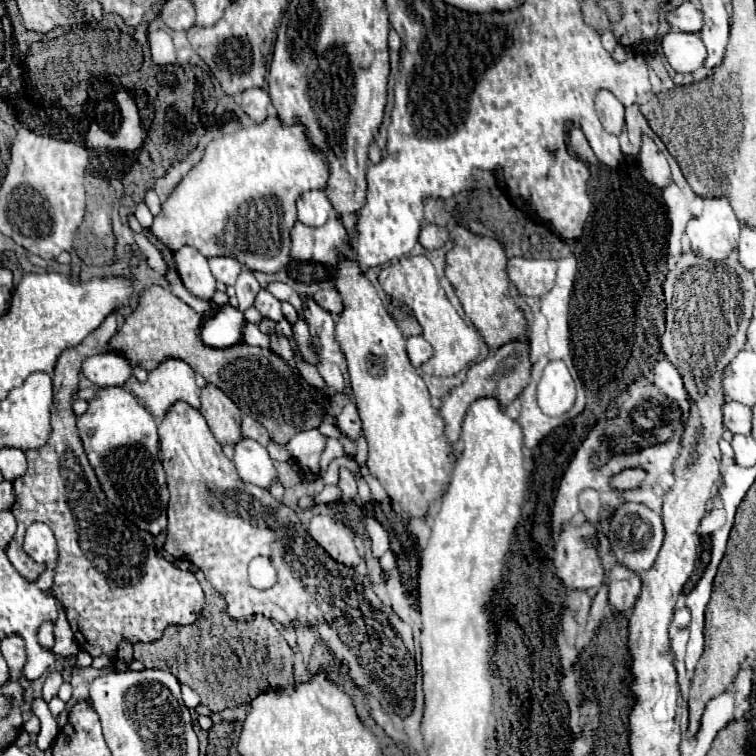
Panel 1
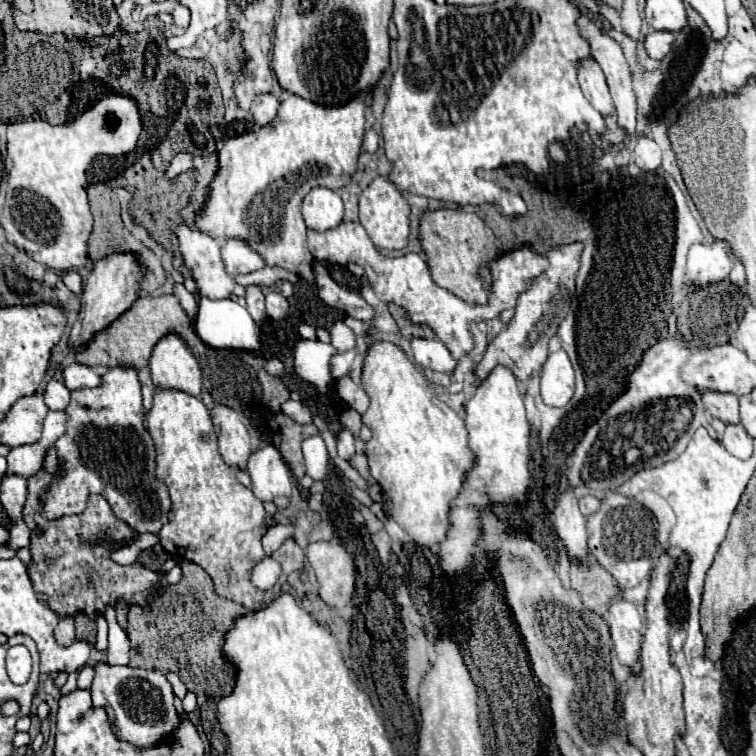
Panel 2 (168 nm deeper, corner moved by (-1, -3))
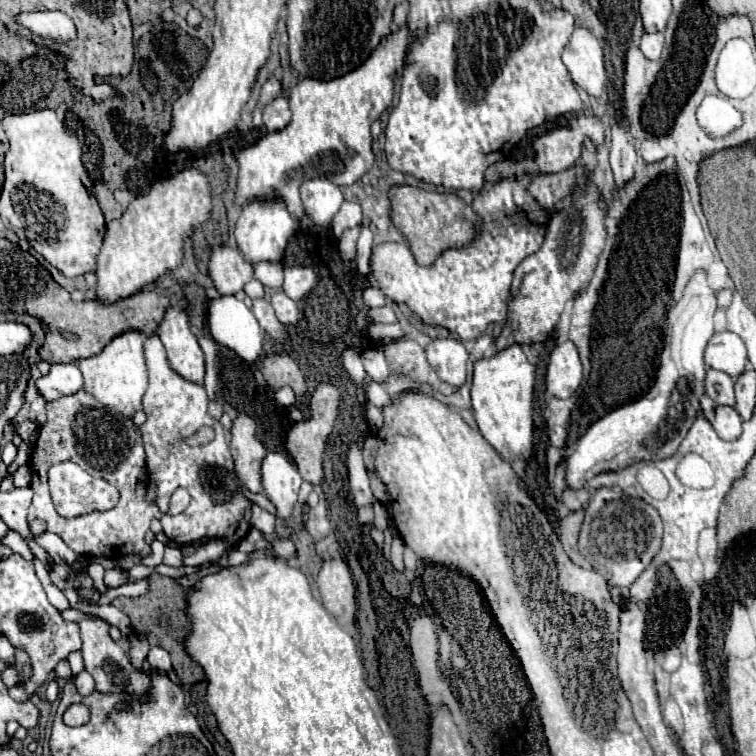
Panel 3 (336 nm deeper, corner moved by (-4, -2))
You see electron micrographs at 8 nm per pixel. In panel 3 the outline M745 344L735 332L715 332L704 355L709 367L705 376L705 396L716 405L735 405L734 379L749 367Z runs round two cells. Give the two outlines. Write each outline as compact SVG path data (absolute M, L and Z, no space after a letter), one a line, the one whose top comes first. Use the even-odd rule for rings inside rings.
M715 332L710 336L704 351L705 364L735 379L749 367L747 353L742 338L735 332Z
M708 368L707 376L705 376L705 396L710 397L716 405L735 405L734 379L733 377L722 372Z

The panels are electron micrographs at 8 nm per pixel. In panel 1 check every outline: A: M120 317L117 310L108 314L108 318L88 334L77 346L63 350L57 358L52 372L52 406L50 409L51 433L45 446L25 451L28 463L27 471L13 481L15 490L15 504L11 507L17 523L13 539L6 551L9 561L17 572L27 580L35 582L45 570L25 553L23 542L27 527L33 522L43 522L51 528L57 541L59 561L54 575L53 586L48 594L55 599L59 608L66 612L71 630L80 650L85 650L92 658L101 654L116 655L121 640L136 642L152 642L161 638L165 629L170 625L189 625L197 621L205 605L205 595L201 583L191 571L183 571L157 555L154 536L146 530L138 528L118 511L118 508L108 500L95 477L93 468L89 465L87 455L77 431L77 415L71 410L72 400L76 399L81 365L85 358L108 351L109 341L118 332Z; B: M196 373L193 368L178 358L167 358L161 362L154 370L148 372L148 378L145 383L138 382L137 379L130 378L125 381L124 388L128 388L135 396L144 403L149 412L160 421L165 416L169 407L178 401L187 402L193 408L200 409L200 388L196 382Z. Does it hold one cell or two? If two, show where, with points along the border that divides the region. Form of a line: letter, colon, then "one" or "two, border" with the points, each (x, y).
A: one
B: one

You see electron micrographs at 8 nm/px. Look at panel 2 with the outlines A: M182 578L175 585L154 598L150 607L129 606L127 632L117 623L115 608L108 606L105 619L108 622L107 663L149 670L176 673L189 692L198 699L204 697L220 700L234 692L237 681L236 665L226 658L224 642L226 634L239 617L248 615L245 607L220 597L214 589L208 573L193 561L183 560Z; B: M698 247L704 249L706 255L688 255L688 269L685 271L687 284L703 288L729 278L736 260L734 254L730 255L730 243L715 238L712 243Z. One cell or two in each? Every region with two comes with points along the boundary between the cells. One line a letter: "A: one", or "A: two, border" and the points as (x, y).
A: two, border (127, 632), (128, 649), (129, 665)
B: one

